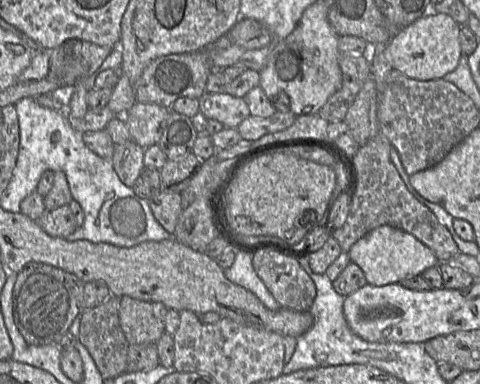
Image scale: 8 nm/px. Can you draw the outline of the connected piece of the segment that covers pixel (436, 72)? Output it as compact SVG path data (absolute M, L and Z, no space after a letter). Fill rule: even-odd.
M429 12L389 40L384 47L386 57L394 70L409 78L420 81L443 79L456 69L463 56L460 46L461 28L449 15Z

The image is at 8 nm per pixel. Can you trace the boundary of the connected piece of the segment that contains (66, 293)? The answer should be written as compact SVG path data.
M30 262L17 273L13 289L13 318L25 341L35 346L57 344L81 314L80 295L84 282L58 267Z

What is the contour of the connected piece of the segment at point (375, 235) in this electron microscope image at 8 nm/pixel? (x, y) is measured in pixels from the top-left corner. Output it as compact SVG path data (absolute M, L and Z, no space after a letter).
M390 225L379 226L360 238L348 251L352 262L365 274L368 284L385 286L421 275L426 269L439 265L434 252L412 234Z

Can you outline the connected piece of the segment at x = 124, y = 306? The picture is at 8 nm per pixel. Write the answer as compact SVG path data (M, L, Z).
M119 298L120 325L130 345L156 344L165 332L167 312L161 302Z

